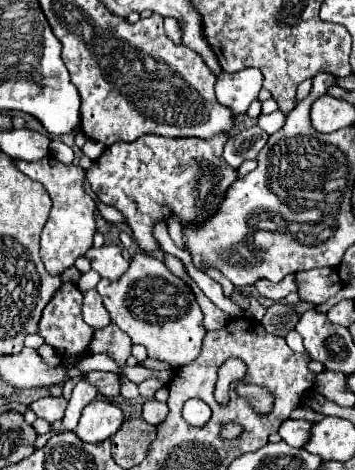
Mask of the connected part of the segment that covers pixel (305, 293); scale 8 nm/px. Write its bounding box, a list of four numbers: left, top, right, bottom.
[296,269,336,305]

